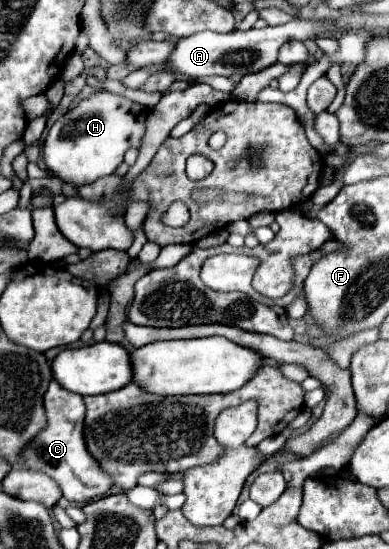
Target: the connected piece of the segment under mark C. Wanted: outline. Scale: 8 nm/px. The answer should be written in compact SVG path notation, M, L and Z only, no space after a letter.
M55 381L49 383L49 389L43 397L45 405L45 415L47 415L47 425L41 429L33 441L29 441L19 455L17 465L33 471L41 471L49 475L63 491L63 497L71 503L85 503L93 501L95 497L103 497L109 491L109 477L93 465L93 457L85 453L85 443L81 437L83 429L83 417L85 417L85 405L83 397L77 393L69 393L61 389Z

